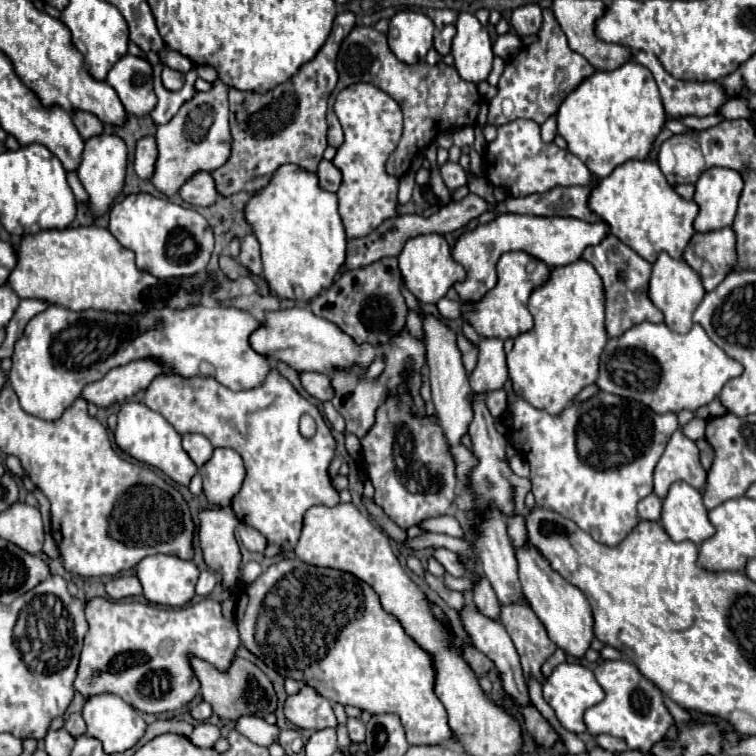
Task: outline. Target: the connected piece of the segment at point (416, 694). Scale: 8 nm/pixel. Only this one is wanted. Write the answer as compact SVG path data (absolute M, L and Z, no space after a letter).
M283 557L277 563L271 563L235 600L238 605L235 623L241 643L269 669L283 677L307 683L329 701L353 705L371 715L399 715L409 745L439 745L453 739L445 707L433 693L435 671L429 653L403 631L393 615L383 611L377 593L355 575L313 567L297 557Z

